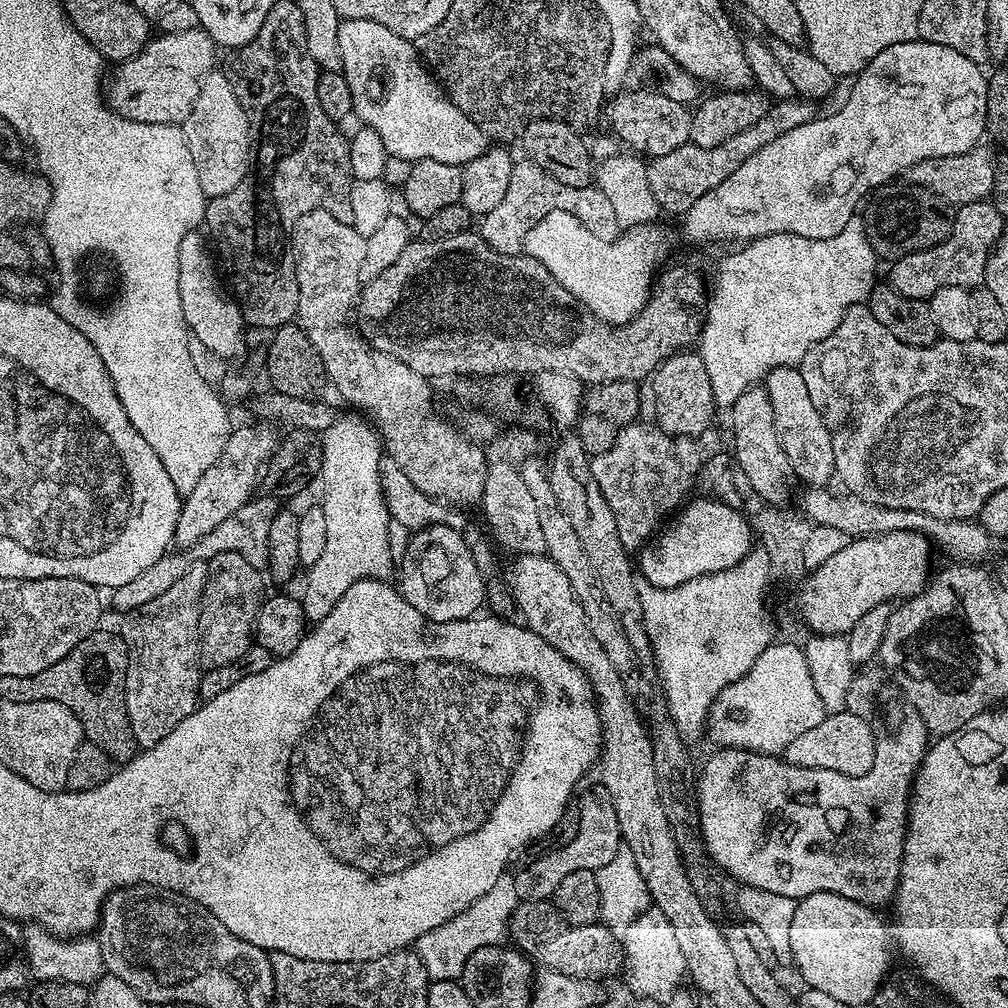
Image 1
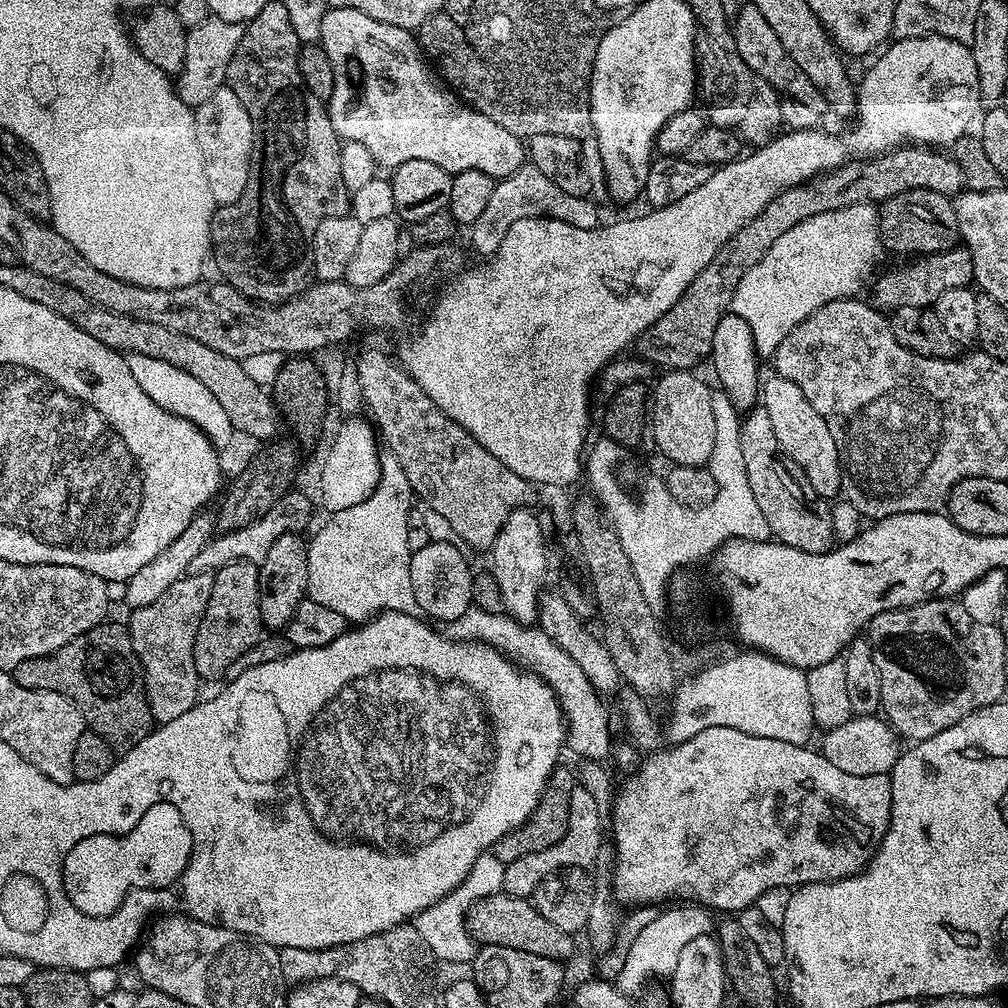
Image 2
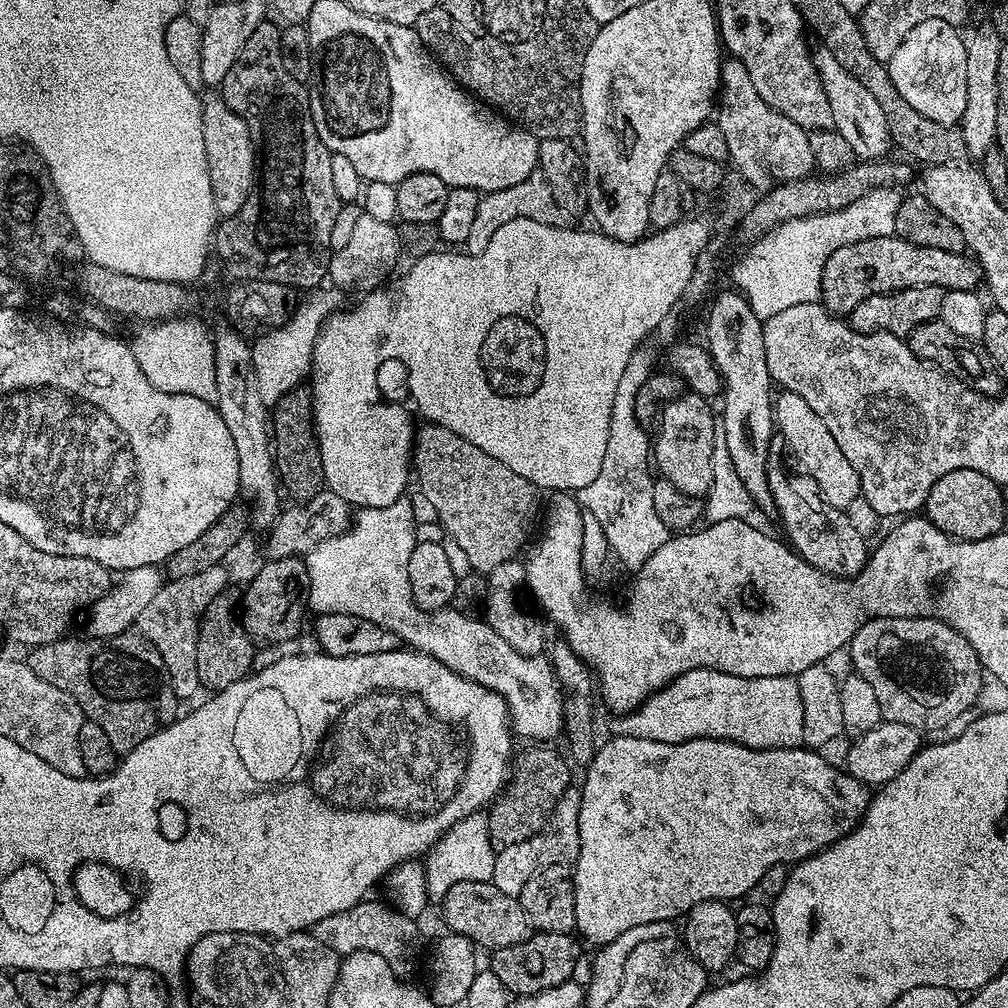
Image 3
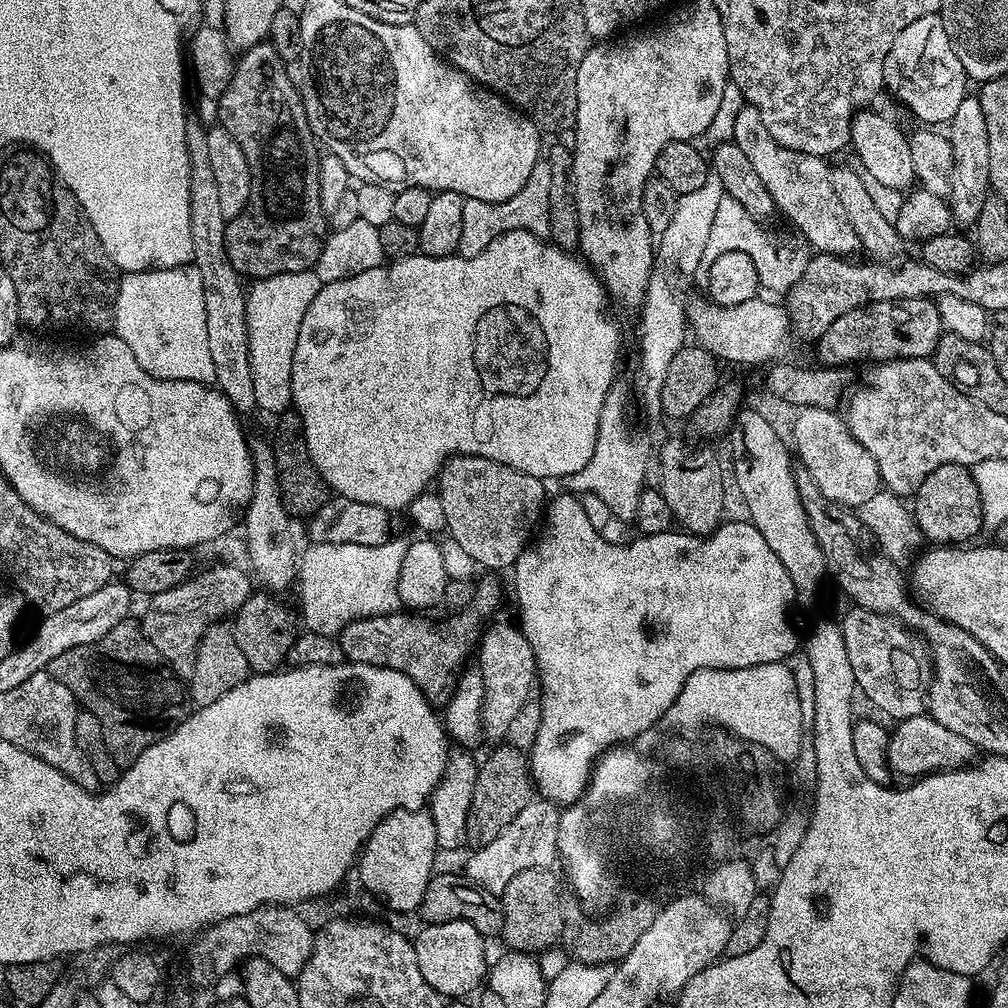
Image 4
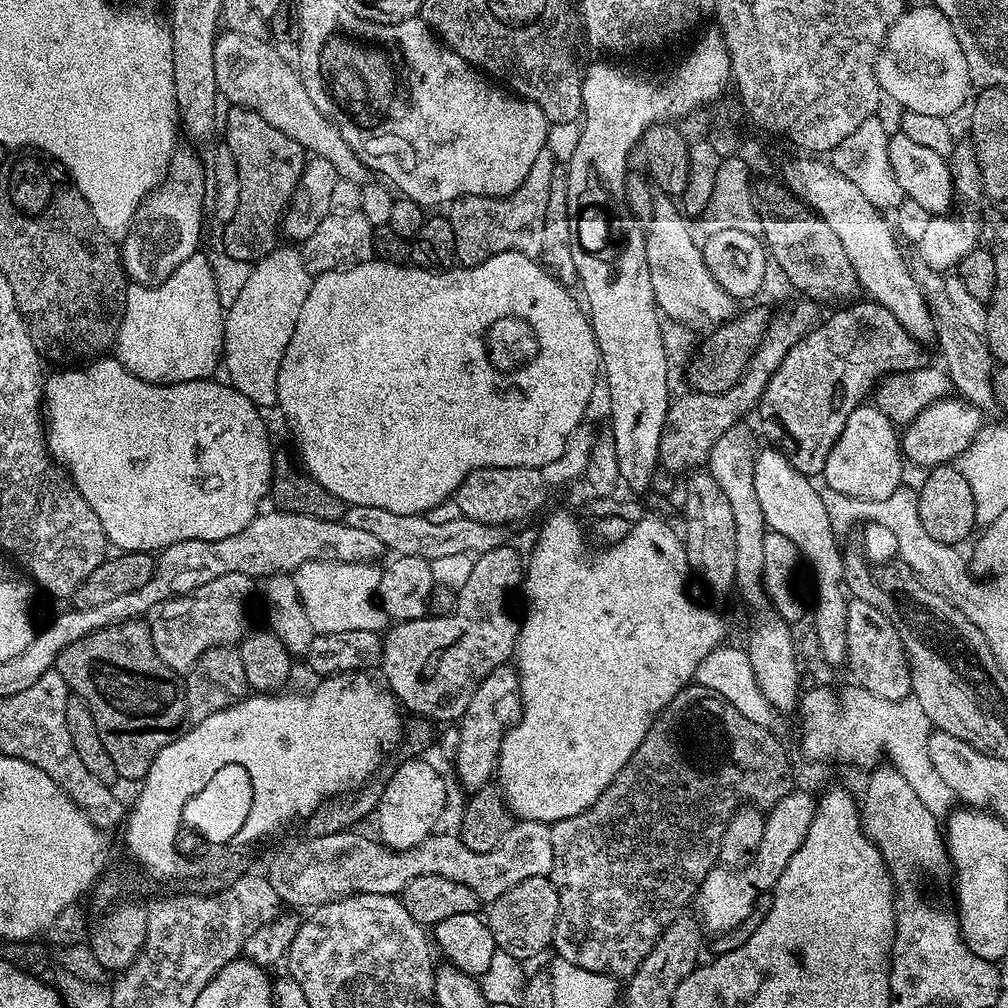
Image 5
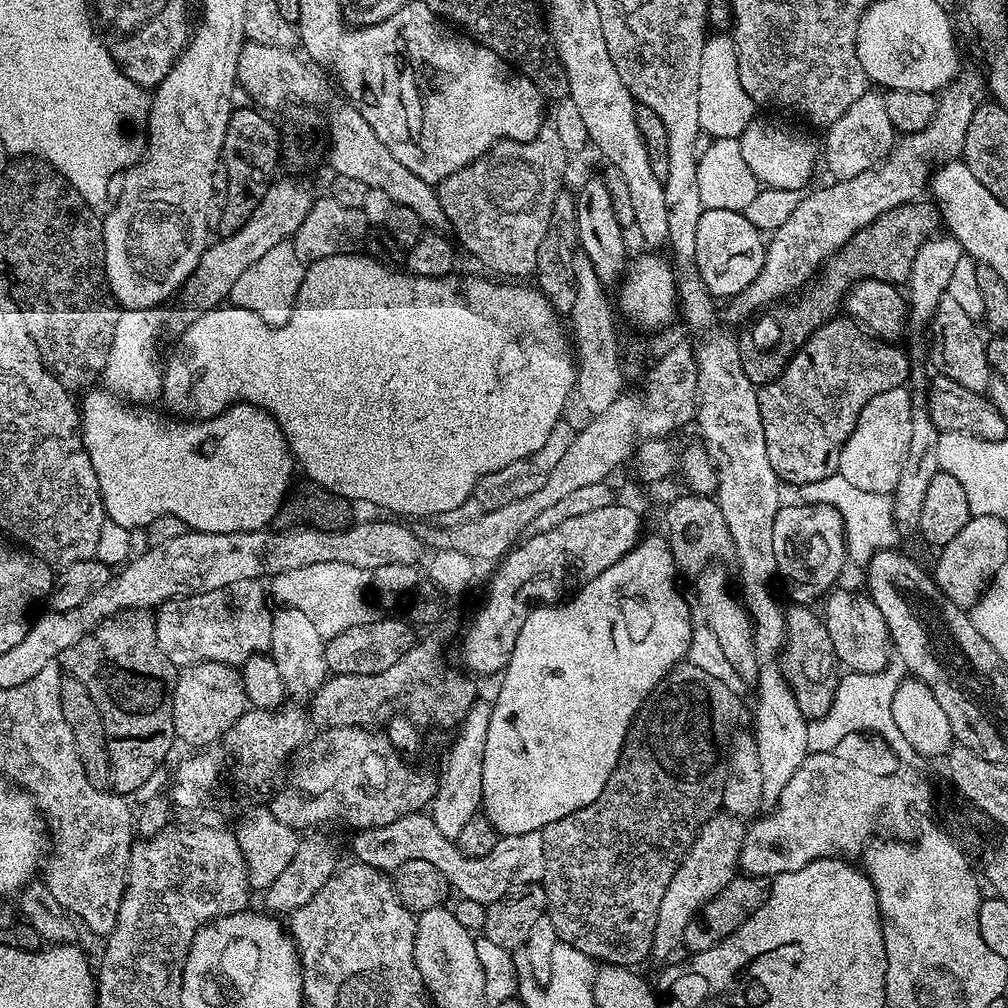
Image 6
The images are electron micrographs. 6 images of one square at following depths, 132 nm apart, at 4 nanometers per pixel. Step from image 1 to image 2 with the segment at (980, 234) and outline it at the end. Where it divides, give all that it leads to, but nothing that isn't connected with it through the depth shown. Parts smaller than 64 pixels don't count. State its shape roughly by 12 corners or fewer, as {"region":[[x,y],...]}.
{"region":[[957,246],[877,275],[881,310],[931,309],[973,283],[972,255]]}

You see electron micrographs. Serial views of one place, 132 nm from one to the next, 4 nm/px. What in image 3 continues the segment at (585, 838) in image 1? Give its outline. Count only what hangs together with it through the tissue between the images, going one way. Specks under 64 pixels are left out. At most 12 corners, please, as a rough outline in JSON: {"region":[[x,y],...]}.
{"region":[[569,786],[551,826],[497,851],[490,883],[519,897],[538,870],[571,865],[580,789]]}

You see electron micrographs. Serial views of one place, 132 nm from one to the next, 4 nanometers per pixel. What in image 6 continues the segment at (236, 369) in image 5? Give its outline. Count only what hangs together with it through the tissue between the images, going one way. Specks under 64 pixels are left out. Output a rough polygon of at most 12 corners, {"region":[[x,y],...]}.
{"region":[[290,242],[239,275],[231,303],[281,328],[305,267]]}

